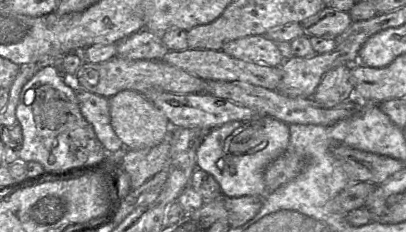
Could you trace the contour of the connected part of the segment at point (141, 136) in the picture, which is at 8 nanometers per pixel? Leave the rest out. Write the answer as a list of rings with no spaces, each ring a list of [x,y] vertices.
[[[122,90],[108,101],[111,125],[125,149],[153,147],[169,137],[171,126],[166,116],[143,94]]]

